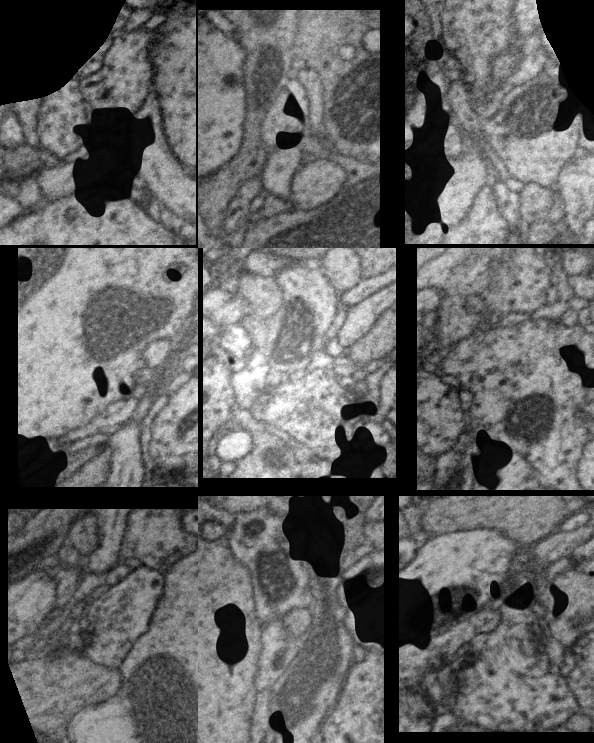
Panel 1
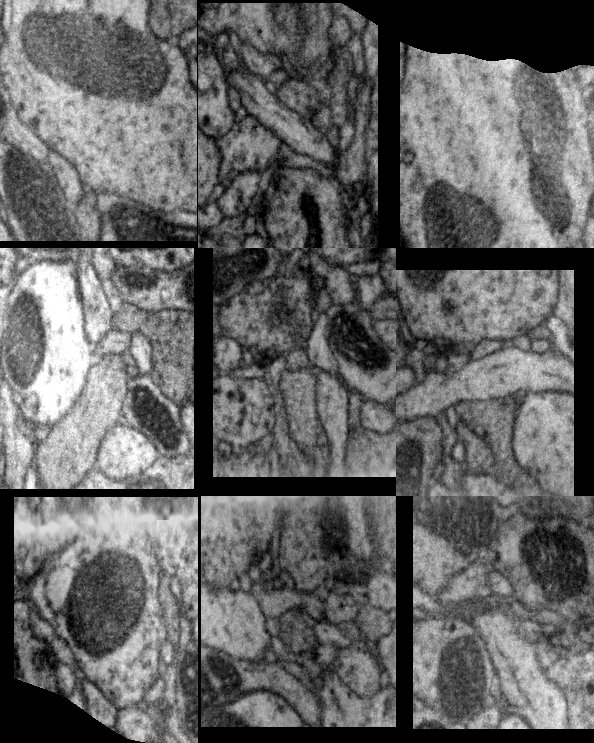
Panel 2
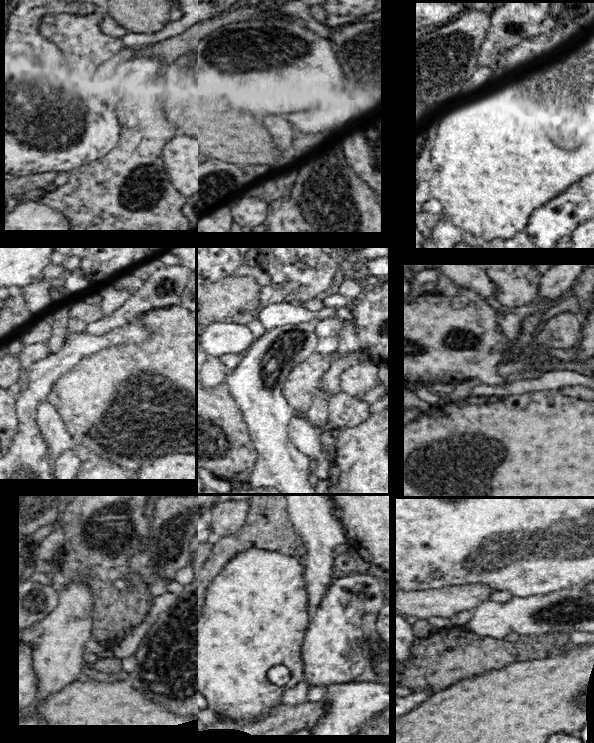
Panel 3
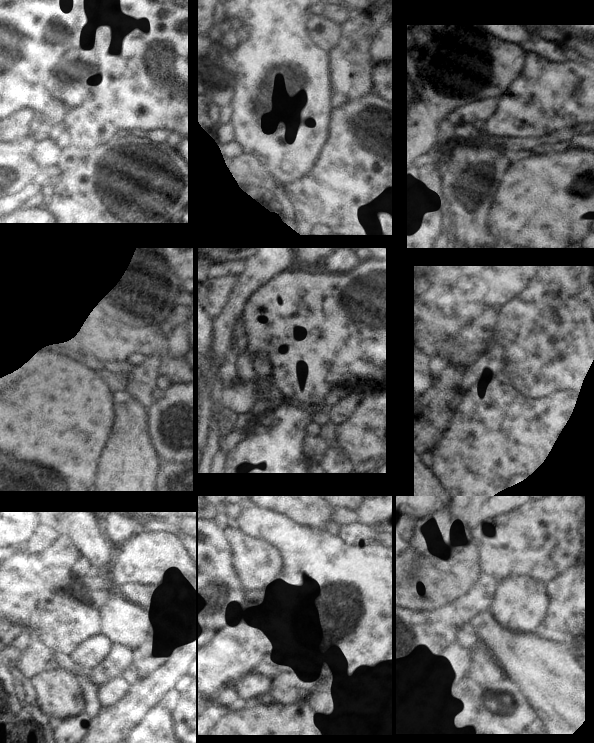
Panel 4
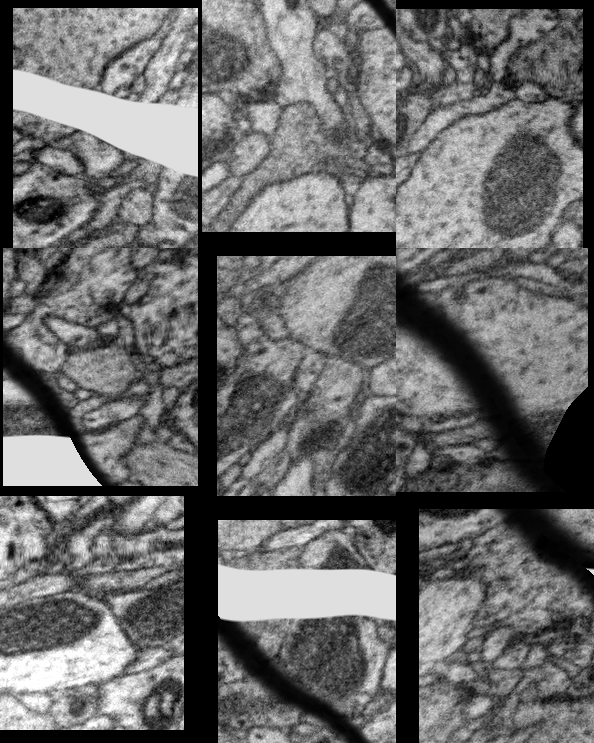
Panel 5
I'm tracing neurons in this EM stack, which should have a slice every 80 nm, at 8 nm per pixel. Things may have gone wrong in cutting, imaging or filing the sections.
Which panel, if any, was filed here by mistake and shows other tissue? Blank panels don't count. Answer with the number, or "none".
4

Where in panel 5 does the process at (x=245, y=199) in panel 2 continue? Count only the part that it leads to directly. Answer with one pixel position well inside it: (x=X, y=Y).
(x=63, y=161)

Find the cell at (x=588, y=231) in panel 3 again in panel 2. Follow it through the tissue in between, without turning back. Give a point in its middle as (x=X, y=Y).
(x=300, y=133)

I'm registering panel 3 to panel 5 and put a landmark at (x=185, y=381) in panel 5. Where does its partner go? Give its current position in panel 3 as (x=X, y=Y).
(x=198, y=34)

